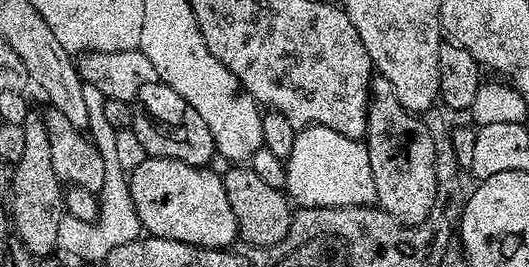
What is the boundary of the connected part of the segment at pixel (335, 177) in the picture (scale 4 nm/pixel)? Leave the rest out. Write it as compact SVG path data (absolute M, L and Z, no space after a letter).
M308 128L298 131L301 140L295 138L297 146L297 192L305 200L325 200L329 196L329 208L352 204L377 204L375 174L371 174L369 149L361 140L347 138L335 130L311 132Z

